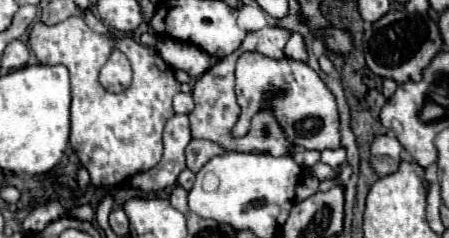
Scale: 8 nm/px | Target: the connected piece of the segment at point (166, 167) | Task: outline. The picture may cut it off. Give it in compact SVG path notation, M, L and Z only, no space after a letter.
M175 114L163 130L163 158L147 172L133 176L133 186L143 192L157 192L177 184L177 176L185 170L185 148L191 142L187 114Z

